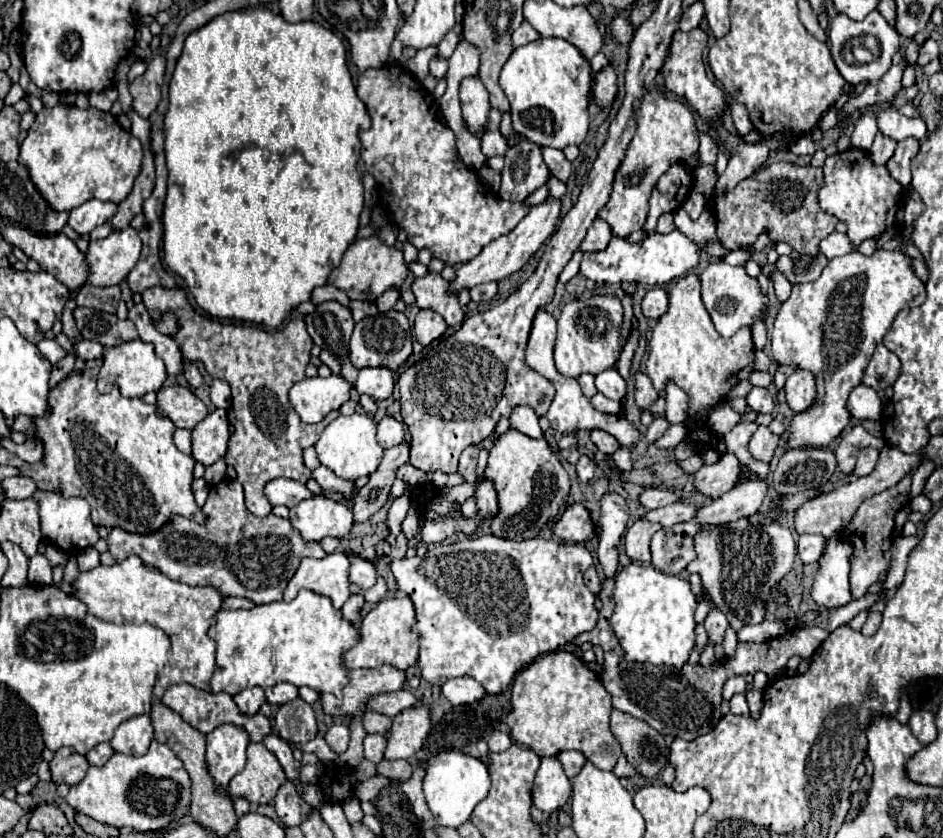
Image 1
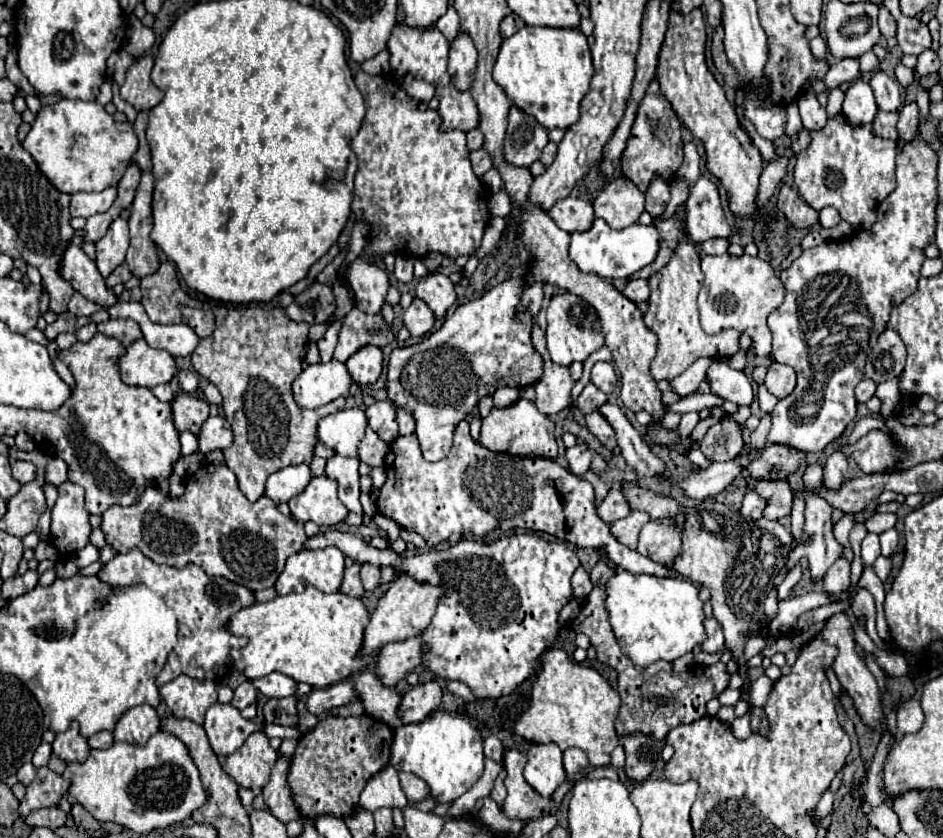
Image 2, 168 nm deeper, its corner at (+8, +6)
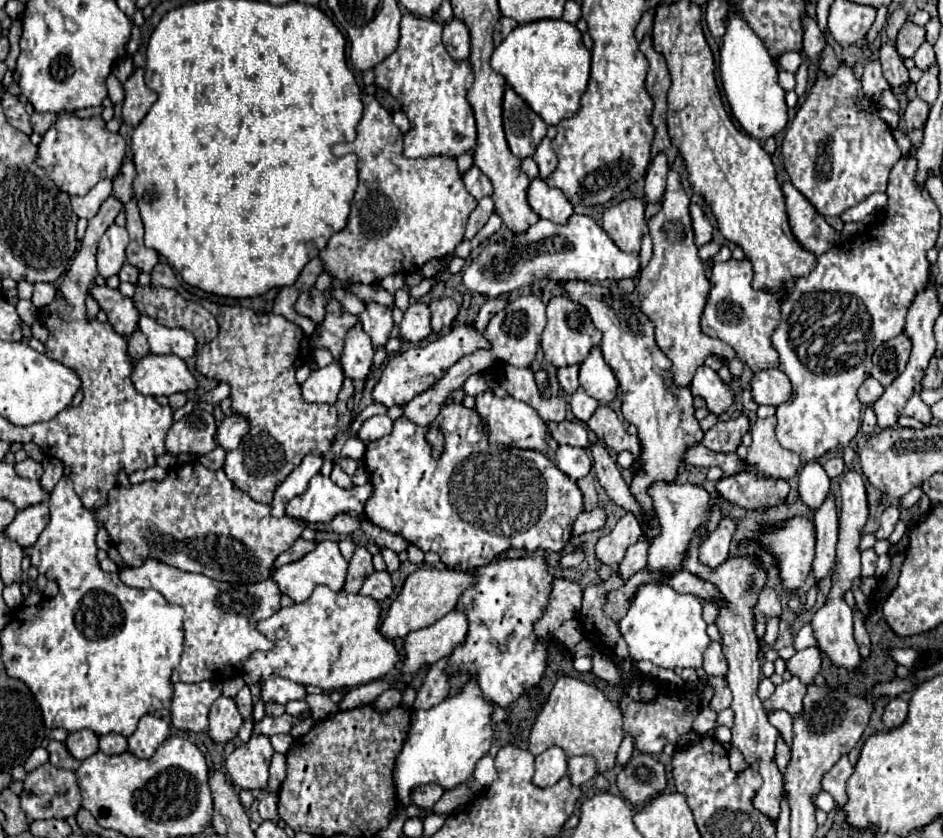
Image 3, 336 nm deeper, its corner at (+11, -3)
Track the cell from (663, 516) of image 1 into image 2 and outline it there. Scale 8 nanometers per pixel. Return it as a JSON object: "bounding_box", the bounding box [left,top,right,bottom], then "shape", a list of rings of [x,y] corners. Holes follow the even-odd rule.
{"bounding_box":[597,488,631,524],"shape":[[[611,488],[609,494],[605,496],[605,500],[597,506],[599,518],[603,522],[607,522],[607,524],[613,524],[615,520],[625,518],[629,512],[631,512],[631,508],[629,508],[623,492],[621,490],[615,490],[615,488]]]}

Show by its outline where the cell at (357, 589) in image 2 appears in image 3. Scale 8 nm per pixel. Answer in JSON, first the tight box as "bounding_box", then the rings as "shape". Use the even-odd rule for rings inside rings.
{"bounding_box":[344,547,374,593],"shape":[[[356,547],[350,563],[348,563],[348,575],[344,583],[344,591],[358,593],[364,579],[374,571],[372,567],[372,555],[364,547]]]}

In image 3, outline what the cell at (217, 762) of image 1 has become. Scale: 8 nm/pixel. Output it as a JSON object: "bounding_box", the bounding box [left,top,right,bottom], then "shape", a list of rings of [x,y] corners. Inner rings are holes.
{"bounding_box":[208,697,242,743],"shape":[[[218,697],[212,707],[210,707],[210,725],[208,725],[208,735],[214,743],[230,743],[242,725],[242,717],[236,709],[234,699]]]}

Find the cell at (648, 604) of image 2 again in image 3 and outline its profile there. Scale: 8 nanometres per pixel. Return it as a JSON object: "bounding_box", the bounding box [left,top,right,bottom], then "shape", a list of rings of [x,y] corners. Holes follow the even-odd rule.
{"bounding_box":[620,583,710,669],"shape":[[[646,583],[628,601],[628,613],[620,619],[620,633],[628,643],[634,661],[650,661],[664,669],[702,667],[702,655],[710,643],[706,635],[706,621],[702,619],[702,605],[694,595],[682,595],[668,585]]]}

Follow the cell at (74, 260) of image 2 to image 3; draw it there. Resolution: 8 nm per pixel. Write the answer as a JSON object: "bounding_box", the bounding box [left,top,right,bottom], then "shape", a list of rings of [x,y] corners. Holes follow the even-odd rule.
{"bounding_box":[88,285,138,337],"shape":[[[92,285],[88,291],[100,305],[100,309],[108,315],[108,323],[114,327],[116,333],[128,337],[132,331],[138,329],[138,309],[134,307],[132,299],[124,297],[118,289],[98,287]]]}

